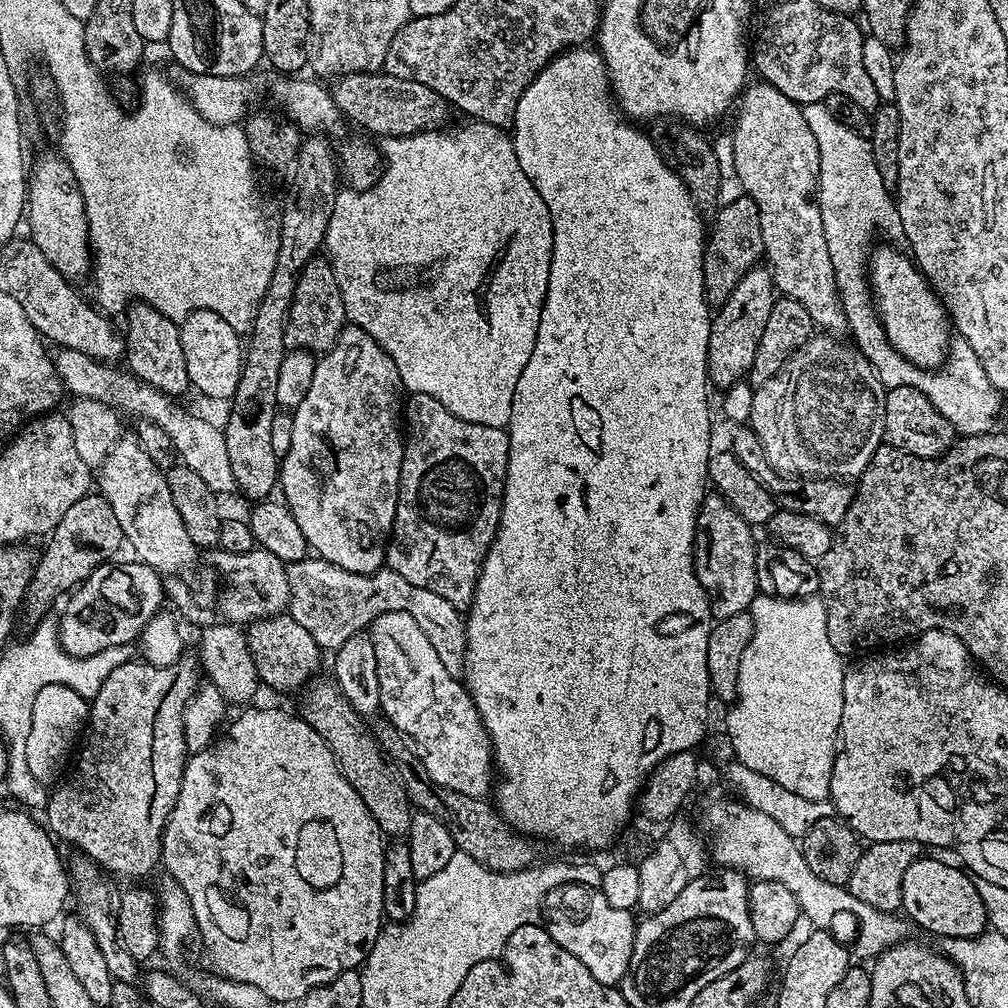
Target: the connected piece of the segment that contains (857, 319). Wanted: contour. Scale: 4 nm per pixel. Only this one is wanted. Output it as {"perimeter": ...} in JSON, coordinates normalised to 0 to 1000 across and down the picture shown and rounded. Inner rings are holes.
{"perimeter":[[[816,102],[800,104],[796,108],[804,130],[812,143],[812,153],[814,154],[813,202],[815,220],[818,224],[820,247],[823,248],[823,257],[827,264],[827,280],[830,281],[834,306],[841,316],[840,328],[845,329],[846,335],[844,336],[848,344],[852,345],[854,351],[867,363],[878,386],[907,383],[915,387],[915,391],[923,395],[923,399],[933,408],[935,415],[938,415],[938,419],[942,419],[953,434],[973,433],[985,428],[989,424],[988,416],[992,413],[994,390],[986,383],[986,379],[982,379],[982,375],[978,375],[978,367],[974,367],[974,359],[970,359],[970,351],[966,351],[966,347],[957,337],[948,335],[943,338],[938,356],[930,369],[909,364],[902,357],[897,356],[893,350],[888,349],[885,342],[881,340],[881,333],[877,329],[877,322],[873,320],[872,313],[869,313],[865,296],[863,251],[867,246],[865,237],[868,236],[869,230],[877,229],[881,234],[892,235],[894,233],[889,199],[886,191],[881,190],[875,185],[875,176],[868,165],[868,155],[865,152],[862,136],[847,133],[847,129],[839,129],[839,125],[835,125],[835,121],[831,121],[831,117],[827,117],[827,113],[823,113],[823,109],[817,106]]]}

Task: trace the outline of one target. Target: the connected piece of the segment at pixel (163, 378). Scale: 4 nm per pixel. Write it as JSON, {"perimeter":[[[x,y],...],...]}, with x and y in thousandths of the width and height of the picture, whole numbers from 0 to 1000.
{"perimeter":[[[132,301],[126,307],[127,329],[125,328],[126,350],[125,365],[138,377],[151,381],[164,391],[188,388],[185,371],[185,351],[179,342],[179,323],[174,317],[167,316],[147,302]]]}

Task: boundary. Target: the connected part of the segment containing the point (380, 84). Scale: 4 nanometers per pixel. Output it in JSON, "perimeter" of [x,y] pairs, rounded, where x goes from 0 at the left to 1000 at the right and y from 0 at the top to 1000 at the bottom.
{"perimeter":[[[352,71],[336,76],[327,90],[338,116],[350,119],[357,127],[370,131],[373,137],[406,135],[438,126],[444,115],[445,104],[437,92],[427,89],[410,79],[391,77],[375,71]]]}

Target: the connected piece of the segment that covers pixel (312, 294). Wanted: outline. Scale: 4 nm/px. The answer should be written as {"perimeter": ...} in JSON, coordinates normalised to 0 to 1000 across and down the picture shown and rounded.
{"perimeter":[[[311,256],[294,277],[286,318],[282,324],[282,344],[286,347],[304,347],[311,351],[320,351],[333,342],[333,337],[342,324],[341,301],[329,263],[324,257]]]}

